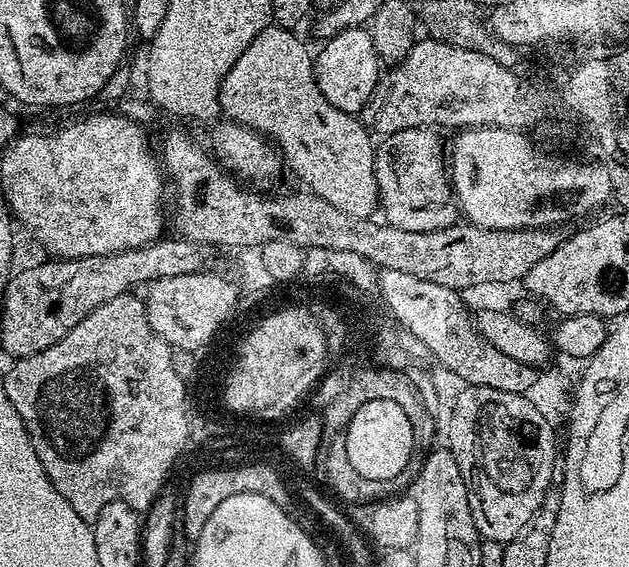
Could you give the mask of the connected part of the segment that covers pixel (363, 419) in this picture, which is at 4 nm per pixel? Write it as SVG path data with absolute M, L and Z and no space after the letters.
M381 398L368 401L356 410L344 427L348 462L356 473L372 479L396 479L400 470L409 465L409 458L416 452L416 437L408 414L396 404Z

